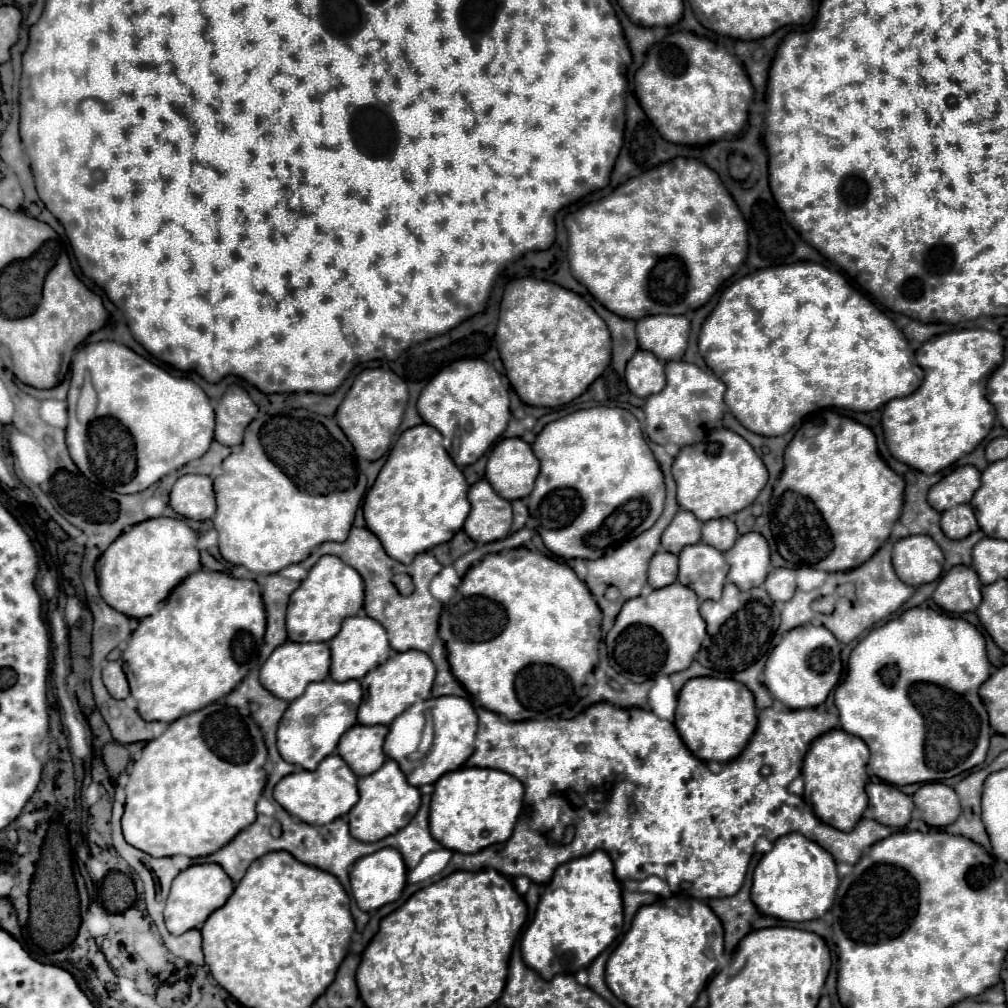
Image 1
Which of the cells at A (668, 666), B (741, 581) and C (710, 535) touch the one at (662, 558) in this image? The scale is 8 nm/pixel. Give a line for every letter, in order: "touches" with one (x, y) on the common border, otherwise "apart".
A: touches (665, 586)
B: apart
C: apart

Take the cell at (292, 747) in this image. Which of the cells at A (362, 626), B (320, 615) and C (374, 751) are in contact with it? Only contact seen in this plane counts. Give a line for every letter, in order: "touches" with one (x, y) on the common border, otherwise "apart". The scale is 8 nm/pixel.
A: touches (345, 680)
B: apart
C: touches (342, 735)

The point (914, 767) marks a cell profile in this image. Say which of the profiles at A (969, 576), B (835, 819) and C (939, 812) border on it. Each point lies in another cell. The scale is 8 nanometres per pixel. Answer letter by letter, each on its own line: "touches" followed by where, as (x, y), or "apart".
A: touches (950, 613)
B: touches (863, 741)
C: touches (931, 781)

